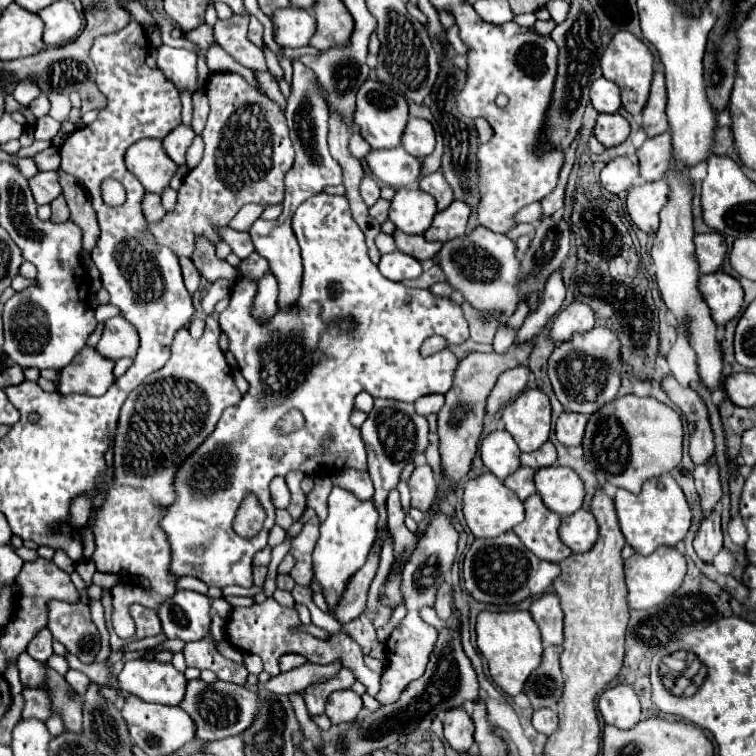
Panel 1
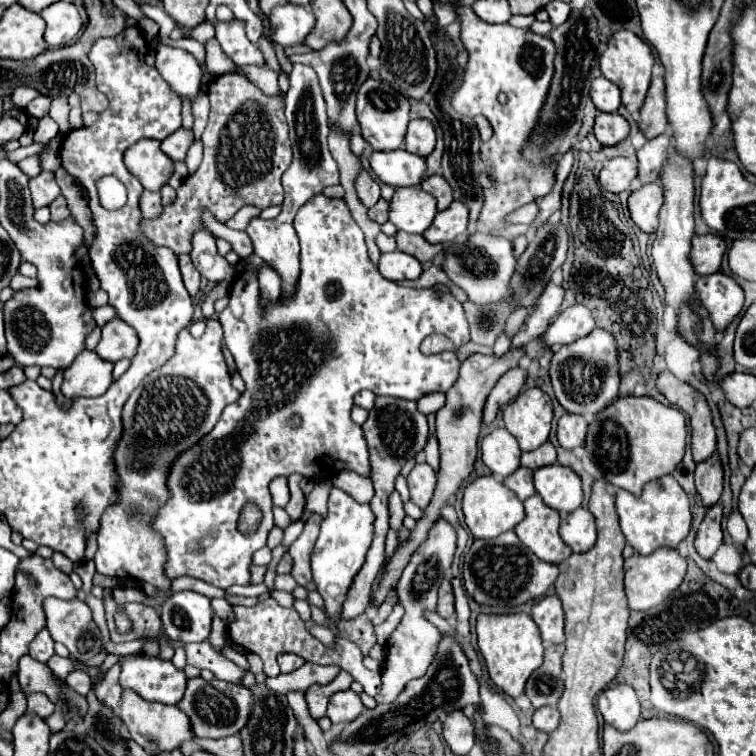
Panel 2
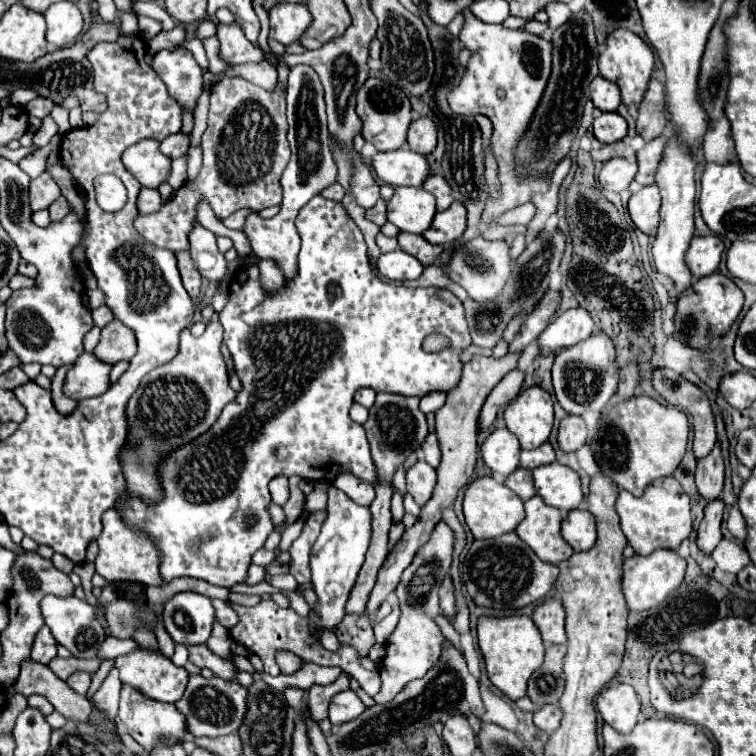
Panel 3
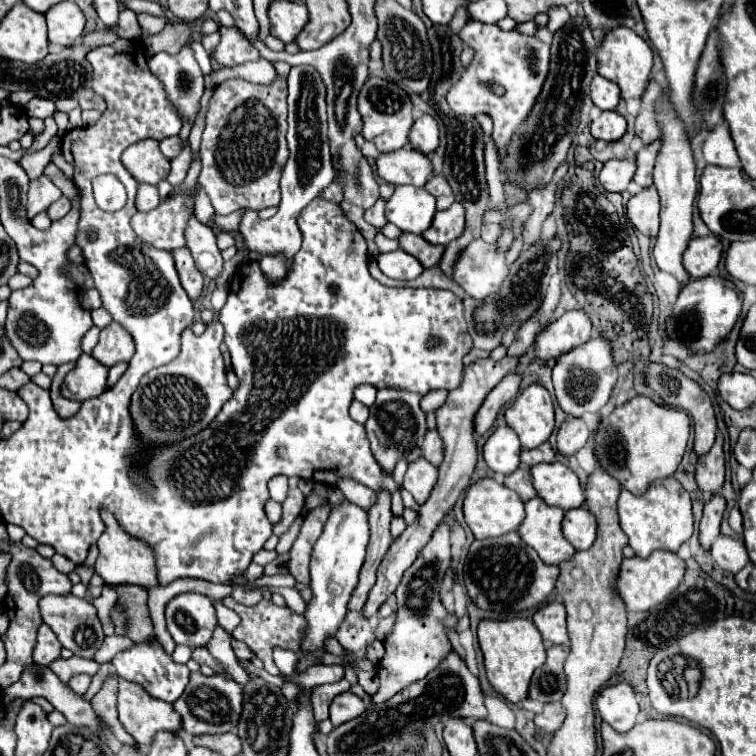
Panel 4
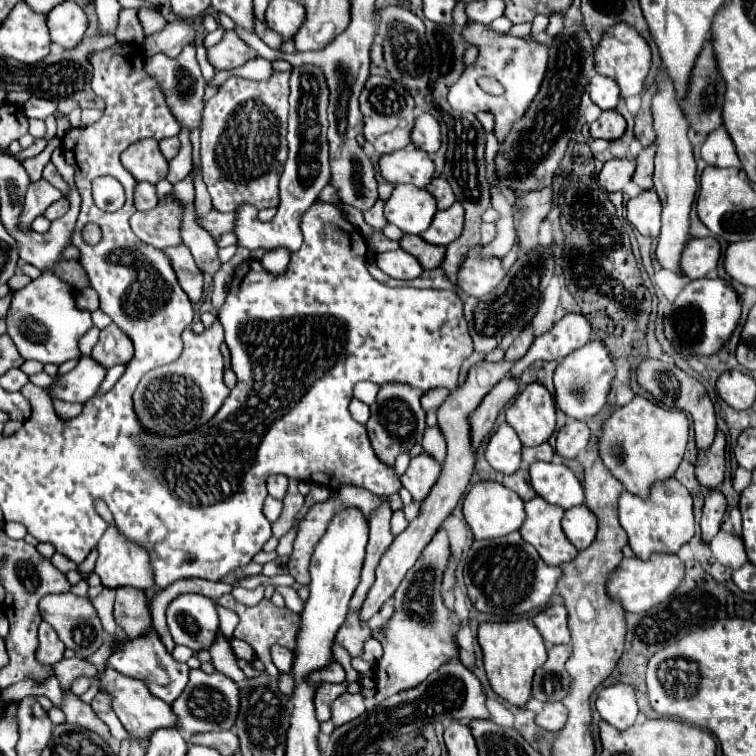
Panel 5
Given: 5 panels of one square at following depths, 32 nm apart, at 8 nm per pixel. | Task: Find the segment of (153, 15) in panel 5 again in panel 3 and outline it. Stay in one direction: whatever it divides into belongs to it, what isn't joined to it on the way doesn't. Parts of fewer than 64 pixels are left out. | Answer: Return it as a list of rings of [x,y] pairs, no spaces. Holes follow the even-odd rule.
[[[144,15],[138,16],[138,25],[140,33],[145,41],[153,38],[162,29],[158,21]]]

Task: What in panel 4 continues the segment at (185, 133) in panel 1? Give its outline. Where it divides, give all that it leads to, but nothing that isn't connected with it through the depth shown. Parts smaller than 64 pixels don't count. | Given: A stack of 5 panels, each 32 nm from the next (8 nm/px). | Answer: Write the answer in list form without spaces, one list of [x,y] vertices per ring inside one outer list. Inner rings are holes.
[[[172,136],[172,138],[164,138],[162,142],[160,142],[160,150],[162,150],[162,154],[166,156],[166,158],[176,158],[180,152],[182,152],[182,148],[184,148],[184,144],[182,144],[182,140],[180,140],[180,136]]]

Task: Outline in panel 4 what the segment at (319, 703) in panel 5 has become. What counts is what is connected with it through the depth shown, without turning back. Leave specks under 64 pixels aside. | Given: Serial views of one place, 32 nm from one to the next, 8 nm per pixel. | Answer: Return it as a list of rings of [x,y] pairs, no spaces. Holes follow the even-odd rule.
[[[346,678],[334,682],[334,684],[324,684],[324,686],[314,686],[310,690],[310,704],[314,710],[316,720],[326,720],[328,718],[328,706],[334,700],[334,696],[342,694],[344,690],[350,690],[350,684]]]

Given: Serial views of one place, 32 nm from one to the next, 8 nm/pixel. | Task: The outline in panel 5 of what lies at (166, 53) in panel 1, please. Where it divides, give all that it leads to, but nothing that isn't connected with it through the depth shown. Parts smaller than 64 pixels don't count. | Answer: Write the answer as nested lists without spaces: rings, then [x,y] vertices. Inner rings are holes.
[[[188,46],[174,58],[170,58],[166,54],[154,54],[154,56],[146,58],[144,68],[150,76],[154,76],[158,80],[160,88],[166,94],[166,102],[168,102],[172,114],[176,116],[176,120],[180,122],[180,126],[188,126],[190,130],[194,130],[200,124],[200,118],[202,118],[202,108],[204,108],[202,96],[204,96],[204,88],[206,88],[206,82],[202,78],[194,48]]]

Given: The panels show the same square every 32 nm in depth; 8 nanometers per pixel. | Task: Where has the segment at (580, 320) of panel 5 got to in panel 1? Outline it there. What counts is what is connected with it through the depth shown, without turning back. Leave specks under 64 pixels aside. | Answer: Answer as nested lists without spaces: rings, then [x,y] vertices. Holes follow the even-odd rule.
[[[574,300],[570,306],[558,312],[554,324],[552,324],[552,340],[556,344],[568,340],[574,332],[586,332],[594,326],[594,312],[588,308],[588,304]]]

